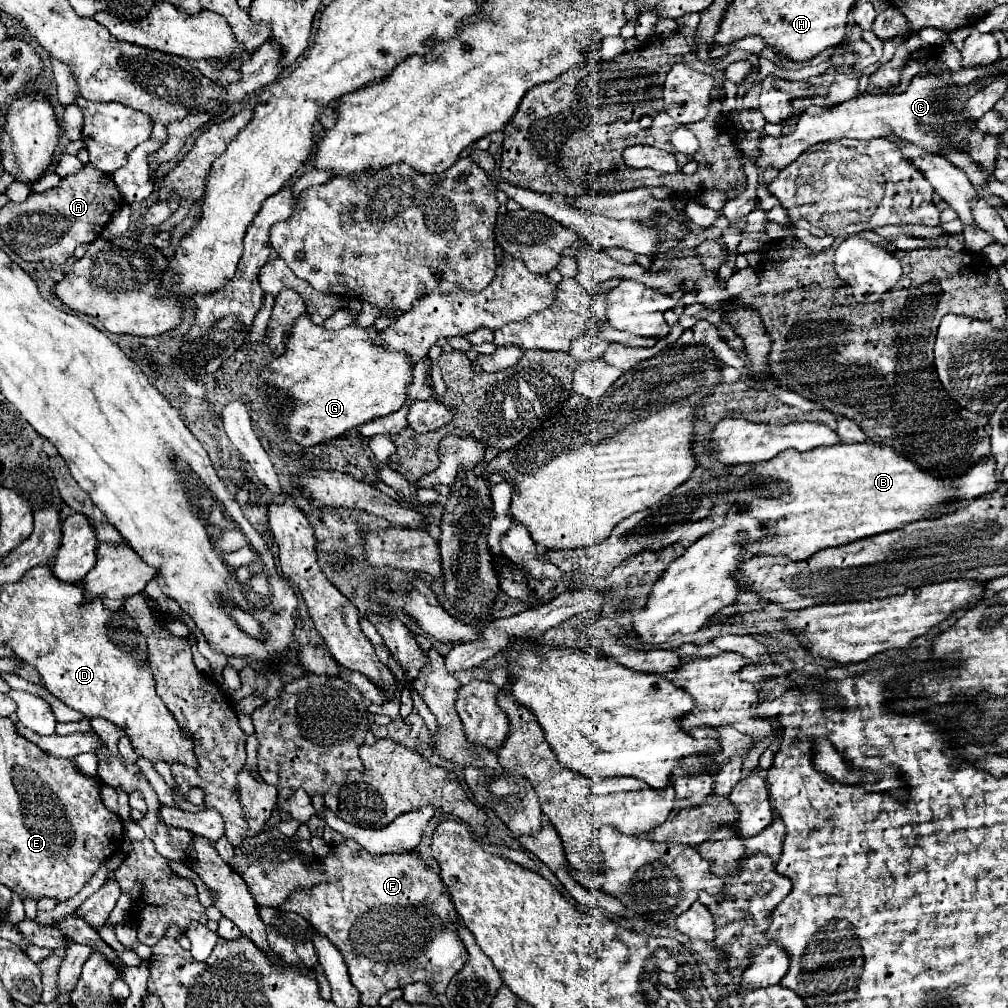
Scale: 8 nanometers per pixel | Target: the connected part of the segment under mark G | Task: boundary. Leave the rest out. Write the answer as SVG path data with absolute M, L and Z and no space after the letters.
M307 313L297 319L297 325L293 325L293 333L287 341L287 351L261 371L261 383L283 389L285 399L291 397L291 409L277 419L277 423L287 427L289 439L305 447L317 445L403 407L407 401L407 387L413 383L413 365L407 353L387 351L383 345L377 345L377 337L381 337L381 331L375 327L359 327L353 323L349 327L331 331L323 325L315 325Z

